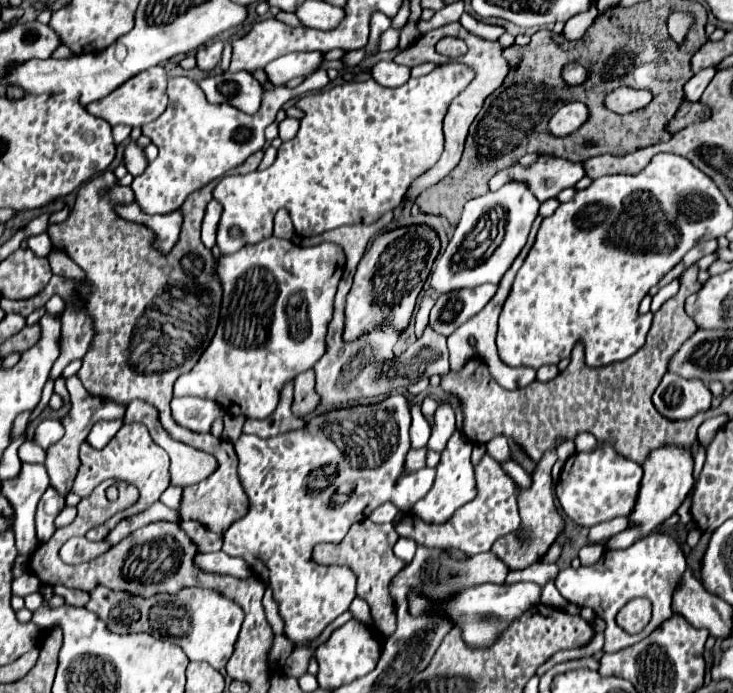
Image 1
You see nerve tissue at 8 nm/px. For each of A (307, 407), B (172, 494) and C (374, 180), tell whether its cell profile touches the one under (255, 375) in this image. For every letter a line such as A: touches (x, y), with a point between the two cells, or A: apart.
A: touches (302, 372)
B: apart
C: touches (246, 245)

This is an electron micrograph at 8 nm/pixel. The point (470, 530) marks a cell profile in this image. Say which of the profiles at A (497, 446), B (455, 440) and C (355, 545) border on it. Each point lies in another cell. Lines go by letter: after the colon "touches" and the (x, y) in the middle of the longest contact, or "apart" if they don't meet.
A: touches (492, 457)
B: touches (456, 509)
C: touches (396, 532)

